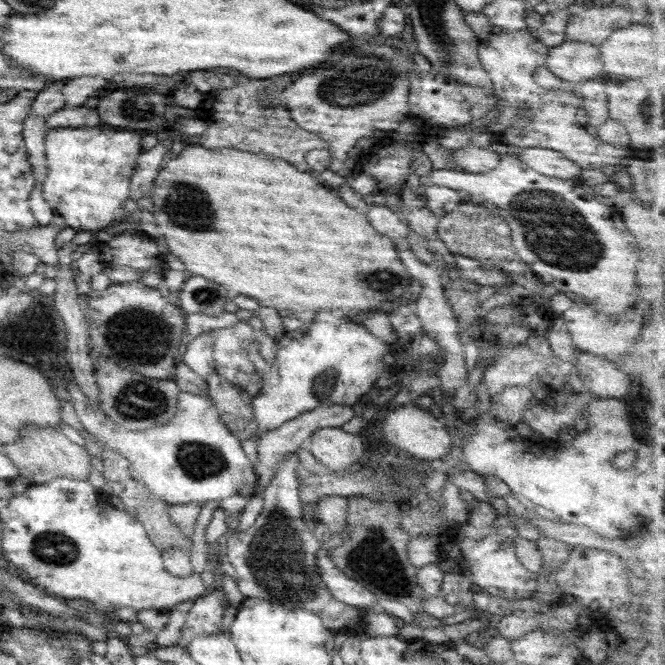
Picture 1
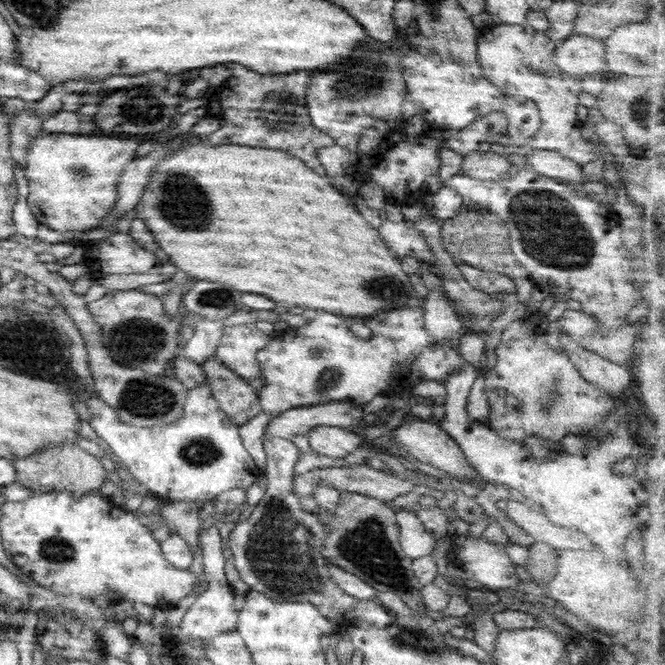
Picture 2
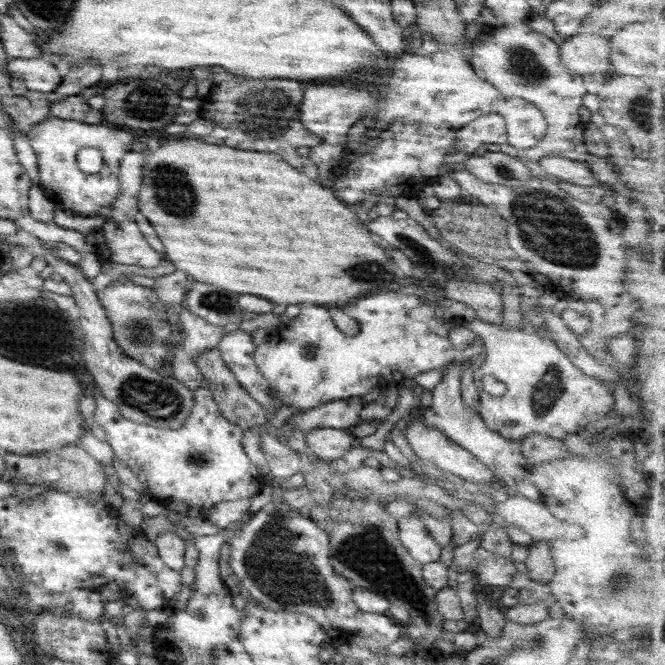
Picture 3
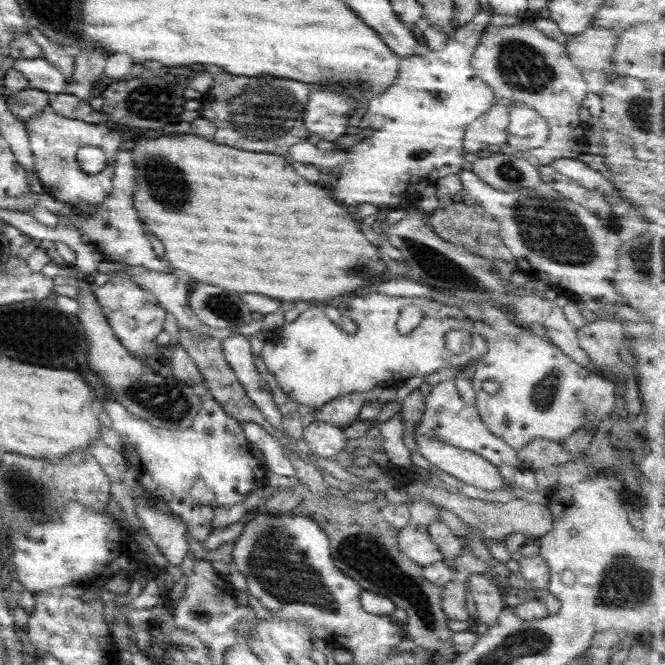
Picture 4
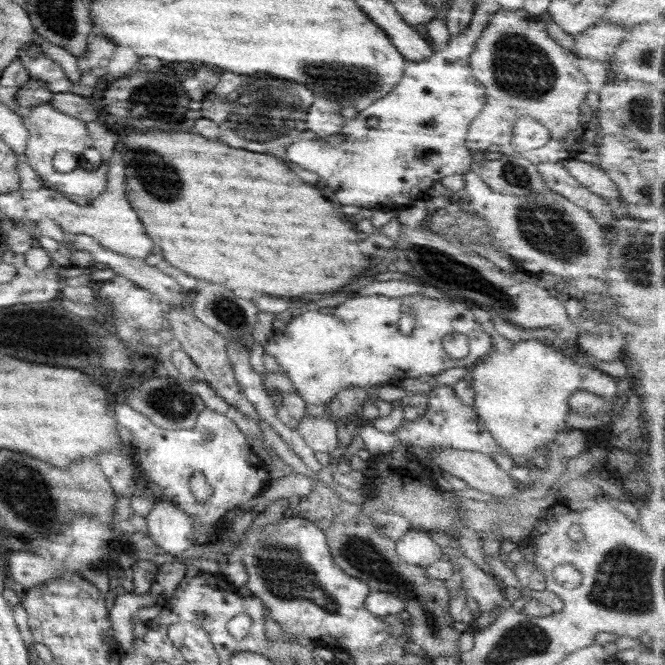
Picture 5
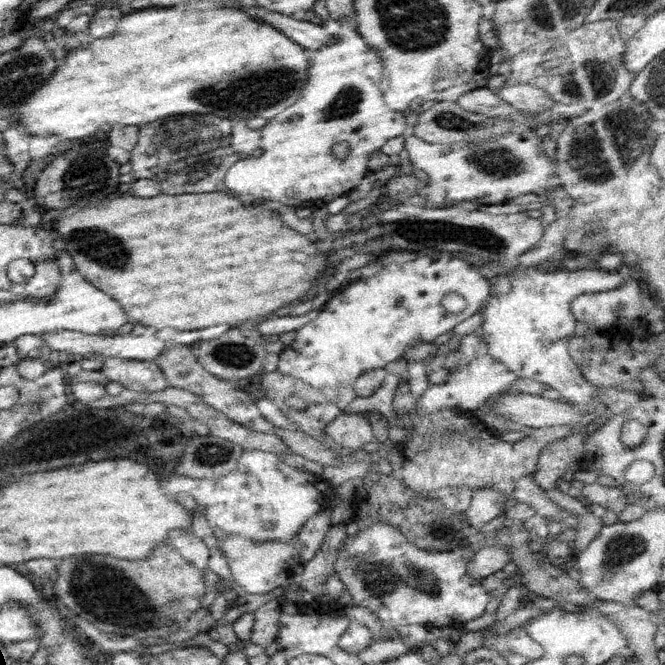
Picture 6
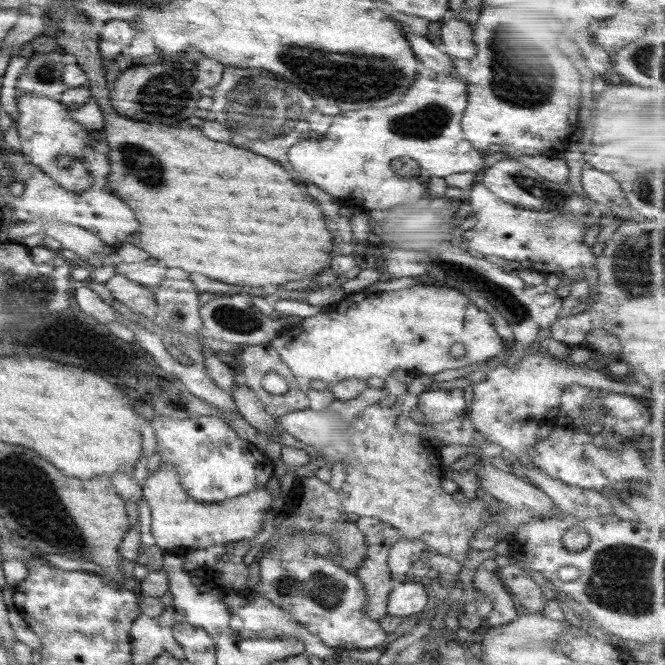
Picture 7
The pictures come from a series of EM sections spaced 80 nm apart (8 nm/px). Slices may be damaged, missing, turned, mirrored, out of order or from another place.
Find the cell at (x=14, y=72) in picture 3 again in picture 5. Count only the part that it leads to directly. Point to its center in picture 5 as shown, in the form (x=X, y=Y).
(x=49, y=72)

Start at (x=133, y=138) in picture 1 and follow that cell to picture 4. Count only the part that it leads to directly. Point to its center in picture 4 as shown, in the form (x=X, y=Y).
(x=53, y=139)

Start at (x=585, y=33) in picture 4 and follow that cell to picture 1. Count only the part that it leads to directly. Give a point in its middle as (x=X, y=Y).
(x=573, y=63)

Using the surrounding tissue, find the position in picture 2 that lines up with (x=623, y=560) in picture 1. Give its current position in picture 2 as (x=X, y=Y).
(x=620, y=569)

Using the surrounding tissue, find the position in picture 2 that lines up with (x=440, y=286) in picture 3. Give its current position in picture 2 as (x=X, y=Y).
(x=447, y=298)

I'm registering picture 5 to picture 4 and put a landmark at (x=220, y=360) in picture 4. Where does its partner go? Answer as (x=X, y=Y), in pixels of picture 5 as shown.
(x=220, y=360)

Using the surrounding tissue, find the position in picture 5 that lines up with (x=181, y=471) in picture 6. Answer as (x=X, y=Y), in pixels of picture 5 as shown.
(x=141, y=406)

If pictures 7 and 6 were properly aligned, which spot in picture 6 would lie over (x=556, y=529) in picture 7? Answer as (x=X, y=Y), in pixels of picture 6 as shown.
(x=612, y=434)

